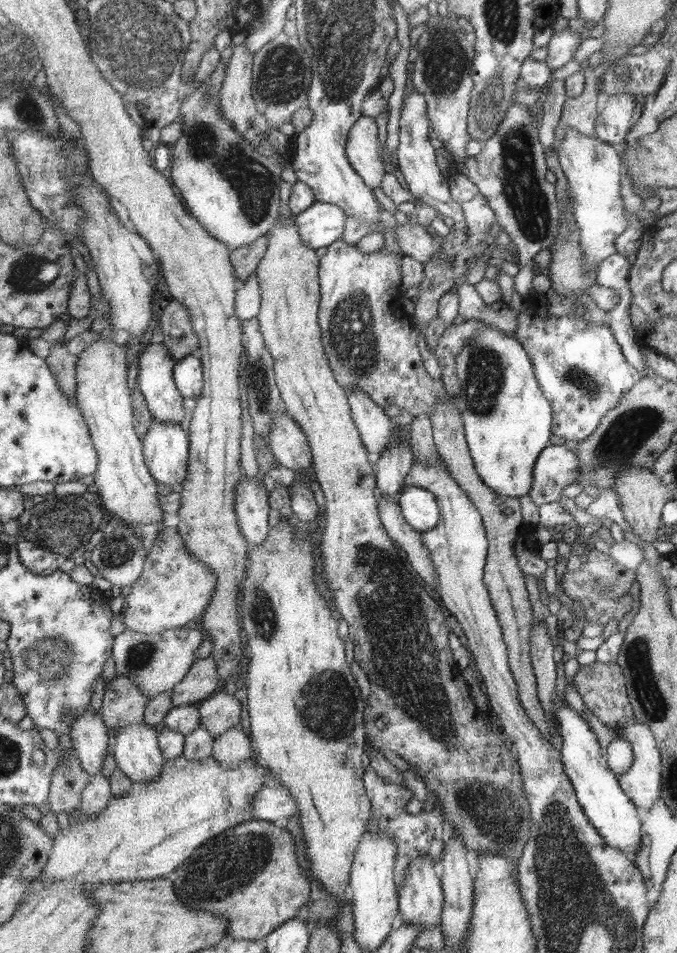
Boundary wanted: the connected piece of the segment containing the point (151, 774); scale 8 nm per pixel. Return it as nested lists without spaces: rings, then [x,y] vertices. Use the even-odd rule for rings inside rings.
[[[144,721],[120,728],[114,744],[114,758],[132,783],[150,783],[163,772],[164,753],[158,744],[155,727]]]

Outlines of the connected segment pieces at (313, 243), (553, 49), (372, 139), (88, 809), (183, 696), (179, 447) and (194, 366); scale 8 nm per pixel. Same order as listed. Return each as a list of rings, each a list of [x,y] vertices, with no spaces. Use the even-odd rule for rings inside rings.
[[[314,201],[296,215],[296,225],[305,243],[314,249],[329,247],[344,236],[344,212],[338,205]]]
[[[564,27],[559,31],[553,30],[549,40],[549,54],[545,58],[546,64],[556,70],[568,64],[575,57],[575,50],[581,45],[583,40],[576,32],[572,32],[570,27]]]
[[[362,116],[362,119],[357,120],[347,139],[346,154],[350,164],[370,188],[381,186],[386,170],[380,156],[376,119]]]
[[[92,774],[88,784],[82,790],[81,809],[79,812],[92,817],[100,815],[112,802],[112,785],[102,774]]]
[[[200,658],[190,667],[188,674],[172,690],[172,706],[200,703],[218,690],[219,678],[214,659]]]
[[[154,419],[142,440],[145,446],[145,463],[154,480],[172,490],[180,489],[189,472],[186,431],[180,424]]]
[[[191,355],[175,362],[174,384],[186,398],[198,398],[204,386],[204,370],[197,355]]]

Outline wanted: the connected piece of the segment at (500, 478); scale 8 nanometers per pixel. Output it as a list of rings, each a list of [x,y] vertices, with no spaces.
[[[484,326],[466,343],[457,360],[454,361],[454,372],[460,380],[460,392],[457,406],[463,420],[465,438],[475,469],[482,482],[496,494],[519,498],[529,494],[533,488],[533,471],[540,455],[550,444],[553,410],[551,402],[540,389],[530,354],[512,336],[503,334],[492,326]]]

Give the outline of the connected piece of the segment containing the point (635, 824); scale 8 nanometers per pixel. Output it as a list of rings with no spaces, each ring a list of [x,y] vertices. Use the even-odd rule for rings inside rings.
[[[555,698],[555,709],[557,710],[557,723],[561,726],[563,736],[562,746],[558,747],[561,752],[562,762],[565,772],[570,776],[573,788],[576,790],[577,801],[581,803],[586,817],[590,824],[598,830],[608,847],[618,849],[621,852],[628,852],[634,855],[640,848],[640,818],[636,812],[636,806],[632,802],[629,794],[618,786],[618,780],[614,772],[608,768],[602,748],[596,742],[596,734],[590,730],[588,723],[570,709],[568,703],[560,703],[560,699]]]

